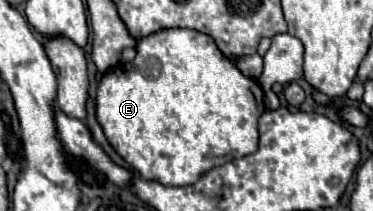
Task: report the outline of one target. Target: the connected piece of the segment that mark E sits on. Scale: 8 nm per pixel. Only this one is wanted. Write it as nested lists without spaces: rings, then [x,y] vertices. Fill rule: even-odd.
[[[168,28],[138,40],[136,58],[128,64],[108,70],[102,76],[102,82],[96,90],[96,118],[112,148],[132,168],[136,168],[144,180],[154,180],[166,186],[188,186],[198,182],[208,170],[234,158],[248,156],[256,150],[256,124],[264,112],[262,94],[262,88],[258,88],[252,78],[244,76],[218,50],[210,36],[198,30]],[[148,62],[154,62],[154,74],[148,74]]]

